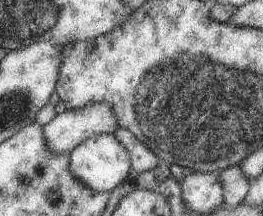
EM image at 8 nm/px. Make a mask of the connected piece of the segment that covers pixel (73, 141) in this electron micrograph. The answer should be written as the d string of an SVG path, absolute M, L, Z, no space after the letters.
M106 102L66 109L44 125L44 140L52 154L72 152L83 140L100 133L115 133L119 127L112 106Z

